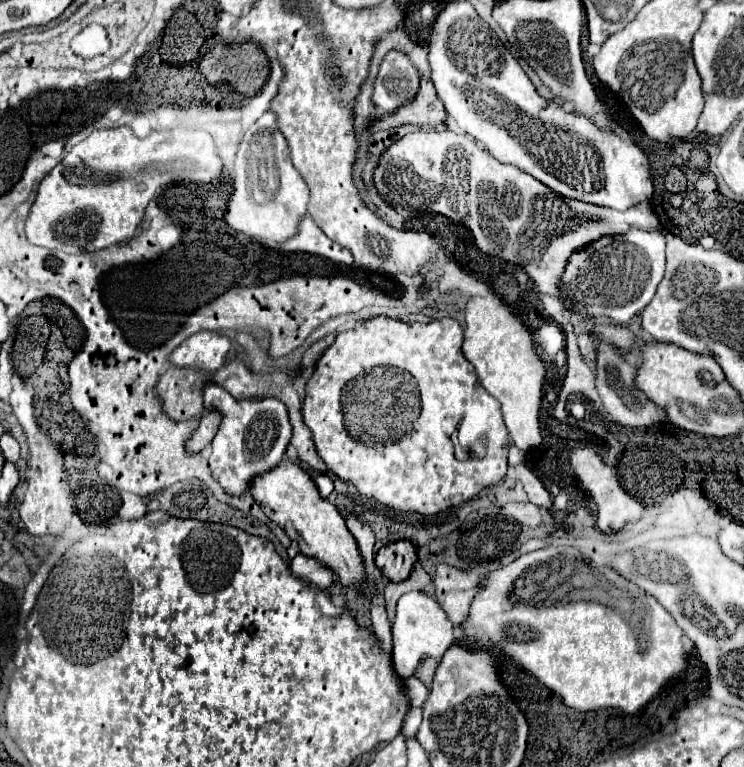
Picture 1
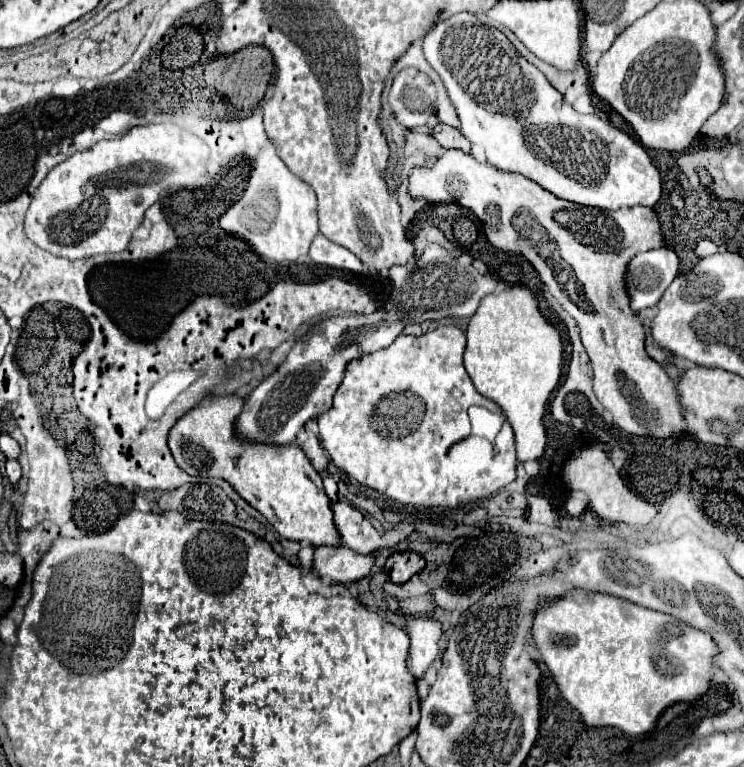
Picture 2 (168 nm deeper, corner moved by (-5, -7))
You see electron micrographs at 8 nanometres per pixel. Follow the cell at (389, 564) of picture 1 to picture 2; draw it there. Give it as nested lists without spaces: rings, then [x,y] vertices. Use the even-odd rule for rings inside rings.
[[[398,551],[388,557],[386,571],[394,583],[406,583],[424,569],[424,559],[412,551]]]

